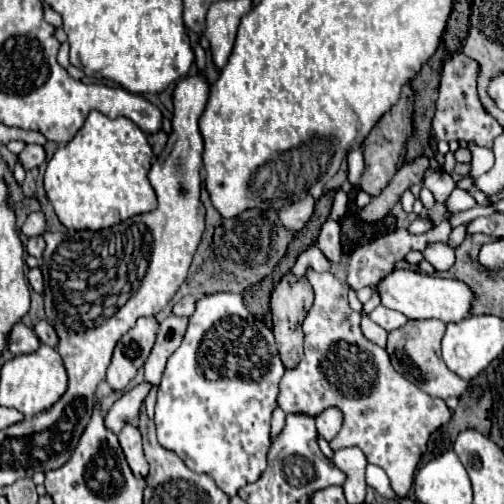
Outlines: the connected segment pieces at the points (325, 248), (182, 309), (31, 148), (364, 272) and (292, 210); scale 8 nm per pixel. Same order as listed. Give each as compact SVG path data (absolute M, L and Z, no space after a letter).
M328 218L328 220L324 222L324 226L322 226L322 230L320 230L320 236L318 236L316 246L322 250L322 254L324 254L332 264L338 264L340 258L342 258L340 224Z
M184 296L176 306L174 306L174 314L184 314L184 316L192 316L196 310L196 298L194 296Z
M28 144L28 146L18 154L18 162L24 166L26 172L32 170L32 168L38 168L44 160L46 160L44 148L42 148L42 146L36 146L36 144Z
M448 220L440 222L430 232L424 232L424 234L418 234L418 236L416 234L410 234L408 230L394 230L394 232L390 232L390 236L378 238L374 242L370 242L370 246L358 248L358 252L352 252L350 262L348 262L348 280L346 282L350 284L352 290L360 290L364 286L374 286L382 276L386 276L388 272L392 272L396 260L402 260L410 250L424 250L430 244L448 242L450 232L452 232L452 228L450 228Z
M306 196L298 204L290 204L288 208L284 208L280 212L280 224L282 224L282 228L290 230L292 234L296 234L310 220L312 210L314 210L314 198L312 196Z

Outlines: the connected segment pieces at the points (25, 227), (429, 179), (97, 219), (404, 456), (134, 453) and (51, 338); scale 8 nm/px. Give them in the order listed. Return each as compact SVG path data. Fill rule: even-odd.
M32 212L32 214L28 214L28 218L26 218L26 222L22 224L22 228L20 228L20 232L24 234L24 236L40 236L42 232L46 230L46 220L44 220L44 214L42 212Z
M430 172L430 174L424 178L424 186L426 186L428 190L432 190L432 194L434 194L434 198L436 198L438 202L444 202L444 200L448 200L448 196L450 196L452 190L454 190L454 180L452 180L450 174L446 174L446 172Z
M92 110L78 134L60 146L44 172L48 200L68 230L104 230L130 216L150 212L158 206L156 192L148 182L152 148L146 134L128 118L108 118Z
M308 272L306 276L314 288L314 304L302 324L304 330L304 358L280 380L280 394L278 404L280 408L290 412L312 412L318 414L328 406L338 406L344 414L344 424L338 436L330 442L330 448L336 452L346 446L358 446L370 464L384 468L390 478L390 486L396 496L404 498L414 482L414 472L426 450L426 442L434 430L450 420L450 410L440 398L432 398L430 394L422 392L418 386L408 382L402 374L394 370L390 358L384 348L370 342L360 330L360 312L354 312L348 306L348 288L332 274L332 272Z
M126 424L120 434L118 434L118 440L120 440L120 446L126 454L126 460L134 472L134 476L138 478L144 478L148 474L148 462L146 462L146 456L144 456L144 450L142 450L142 434L136 426L132 424Z
M44 320L34 326L34 332L36 332L36 336L40 338L40 342L44 342L44 344L48 344L48 346L52 346L52 348L58 344L58 336L56 336L54 328L52 328L48 322L44 322Z

